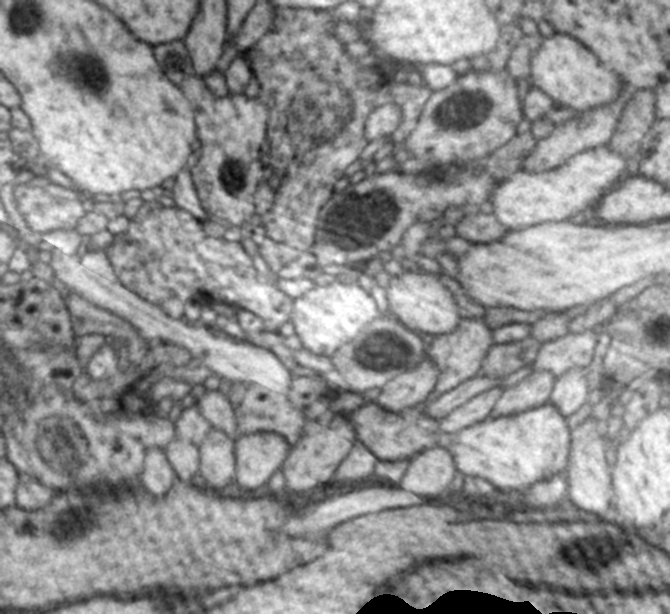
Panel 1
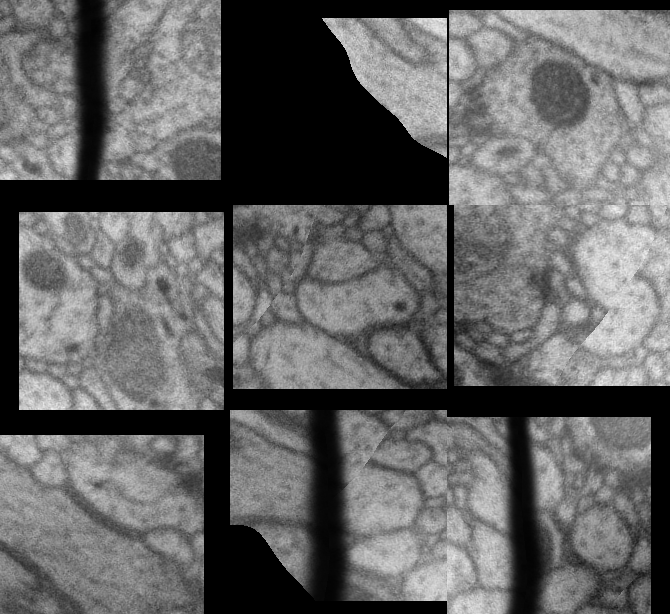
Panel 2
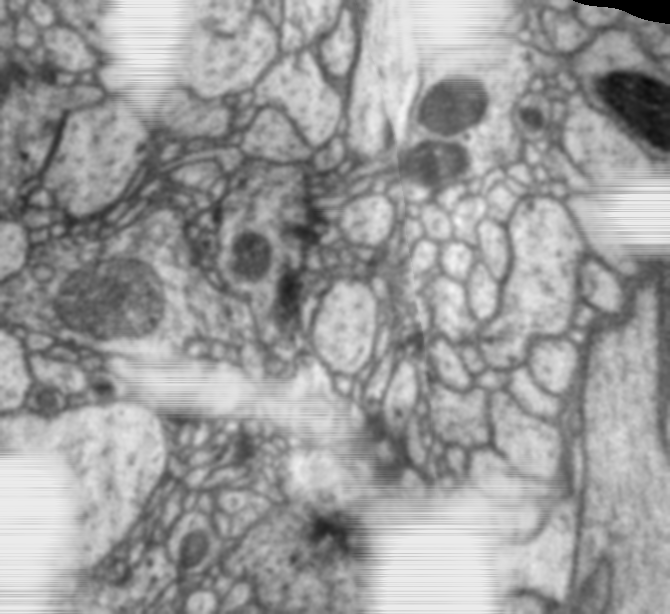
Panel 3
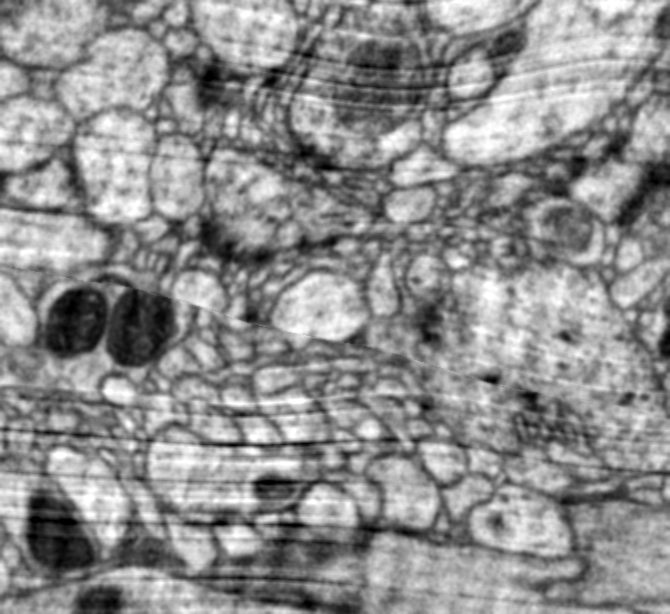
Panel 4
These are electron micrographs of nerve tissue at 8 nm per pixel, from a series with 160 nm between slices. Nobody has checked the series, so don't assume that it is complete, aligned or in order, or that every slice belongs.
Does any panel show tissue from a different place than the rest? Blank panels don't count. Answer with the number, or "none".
none

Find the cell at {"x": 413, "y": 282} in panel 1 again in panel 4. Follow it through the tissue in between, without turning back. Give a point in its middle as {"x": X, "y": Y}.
{"x": 199, "y": 297}

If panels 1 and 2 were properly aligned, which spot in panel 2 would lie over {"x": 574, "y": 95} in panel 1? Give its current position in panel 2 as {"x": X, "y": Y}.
{"x": 409, "y": 228}

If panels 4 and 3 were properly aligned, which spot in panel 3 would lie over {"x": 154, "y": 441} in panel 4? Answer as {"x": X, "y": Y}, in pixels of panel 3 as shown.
{"x": 540, "y": 200}

